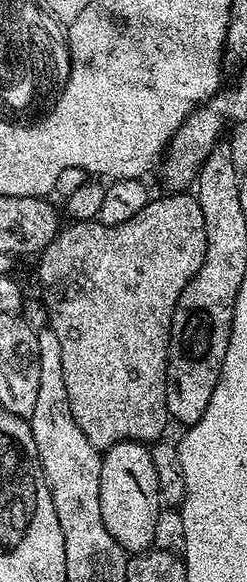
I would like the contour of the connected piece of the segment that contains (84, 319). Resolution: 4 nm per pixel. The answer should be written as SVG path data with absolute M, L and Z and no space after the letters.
M166 193L163 199L158 197L151 198L148 205L144 205L144 209L140 209L140 213L136 213L136 217L131 217L130 220L124 221L124 225L104 225L97 221L89 223L71 222L69 225L63 226L56 238L42 250L37 256L38 262L38 283L42 286L42 303L46 306L46 311L50 314L49 330L56 333L56 338L60 340L60 357L64 361L64 385L68 389L68 405L72 409L72 417L76 417L76 425L80 425L80 433L84 433L84 437L88 437L88 441L92 441L92 445L99 449L105 449L116 445L117 443L144 443L147 445L153 444L155 441L161 440L162 435L166 431L166 423L171 422L170 414L168 413L168 401L166 400L166 356L170 353L170 326L172 325L172 317L176 305L180 301L180 293L184 293L184 289L188 285L188 281L192 281L192 277L196 277L196 273L200 269L200 265L204 261L204 253L206 252L206 234L204 233L204 213L200 209L197 198L190 193Z

